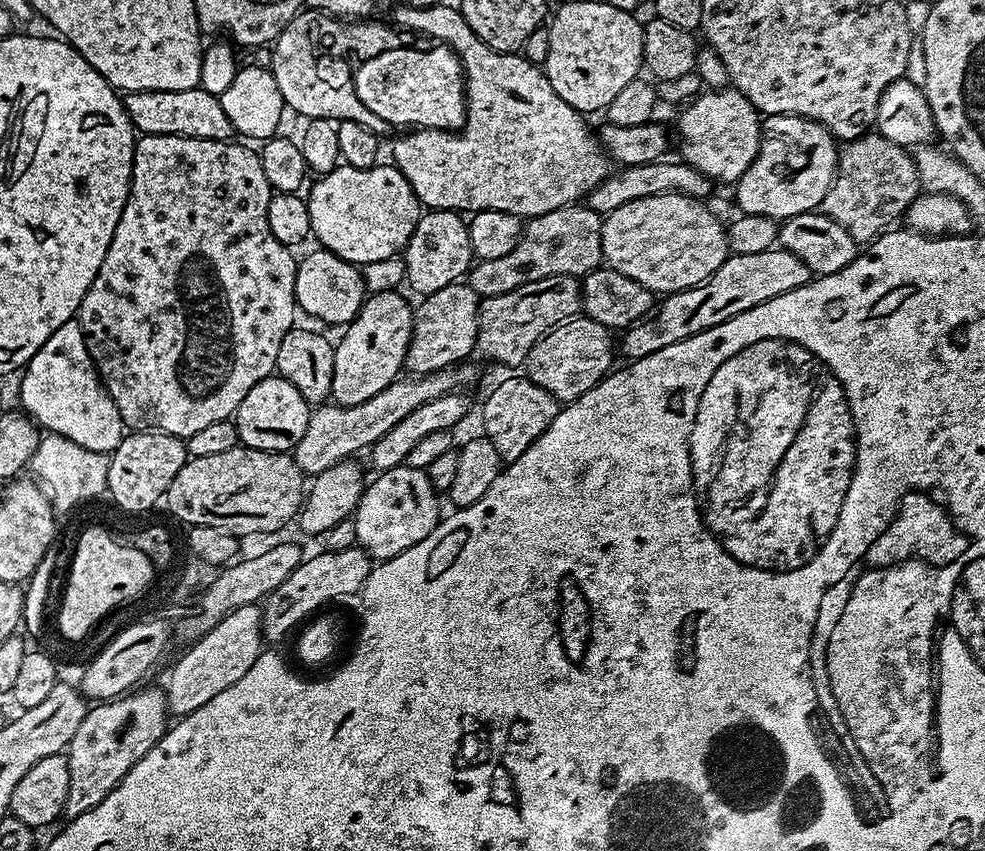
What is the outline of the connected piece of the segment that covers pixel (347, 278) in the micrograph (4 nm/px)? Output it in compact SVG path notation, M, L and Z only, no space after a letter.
M317 251L310 253L305 260L301 259L296 270L296 303L299 311L324 324L347 326L352 323L366 299L361 269L332 252Z

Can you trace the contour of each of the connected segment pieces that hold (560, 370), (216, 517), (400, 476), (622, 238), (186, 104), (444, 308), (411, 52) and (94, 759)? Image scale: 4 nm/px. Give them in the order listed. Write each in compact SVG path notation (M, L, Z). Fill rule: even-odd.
M579 315L575 320L568 320L560 324L553 332L548 332L536 345L529 350L528 356L522 365L528 379L533 380L542 390L546 390L558 402L571 402L582 398L595 384L599 384L605 376L613 371L612 355L618 352L618 348L612 345L613 333L606 326L594 322L586 315Z
M237 446L226 450L226 454L189 458L174 482L170 482L166 505L169 514L177 516L184 526L217 528L243 538L259 532L276 532L283 524L292 524L305 495L306 473L289 453Z
M406 463L381 472L375 478L377 480L365 487L356 504L356 543L373 561L383 562L410 550L410 546L422 542L436 529L442 519L441 497L425 469L411 468Z
M673 192L654 198L638 198L638 202L626 202L626 206L618 206L618 210L603 217L602 250L607 267L616 268L622 274L634 278L634 282L646 286L654 294L680 292L683 288L703 284L730 255L725 225L720 225L715 214L704 207L708 206Z
M207 87L190 90L150 90L149 92L125 92L124 109L133 129L146 136L185 136L203 140L233 139L232 123L222 110L220 98L210 94Z
M457 282L438 290L434 294L423 297L414 308L412 317L412 337L408 347L406 368L409 373L425 376L428 372L437 372L443 368L451 368L461 362L467 361L471 352L476 348L476 335L478 334L478 314L480 313L481 297L466 282Z
M405 46L383 51L357 65L353 73L355 94L381 123L440 131L463 129L467 120L467 92L460 57L450 47L431 46L426 50Z
M145 686L137 687L135 690L129 691L127 694L117 699L97 703L95 707L89 711L88 716L82 718L82 726L78 726L78 731L74 733L74 738L69 742L66 749L68 765L70 766L70 794L66 794L64 816L67 817L68 820L78 818L82 814L86 814L86 810L98 806L98 802L102 802L102 798L106 798L106 794L110 790L114 790L114 786L117 782L120 781L123 776L164 737L165 732L168 731L170 727L170 713L168 711L168 697L165 689L163 687L144 687Z

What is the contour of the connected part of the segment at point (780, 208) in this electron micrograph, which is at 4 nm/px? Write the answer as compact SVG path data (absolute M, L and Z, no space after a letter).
M764 116L762 120L762 135L760 138L760 149L752 165L746 170L746 174L742 174L740 180L735 181L736 188L736 204L740 207L739 211L743 215L758 214L759 216L768 216L777 222L789 220L792 216L797 216L803 212L814 212L820 207L820 203L826 198L826 194L830 190L830 186L836 181L836 169L840 163L840 153L838 151L837 141L831 132L820 123L819 120L807 120L804 116Z

